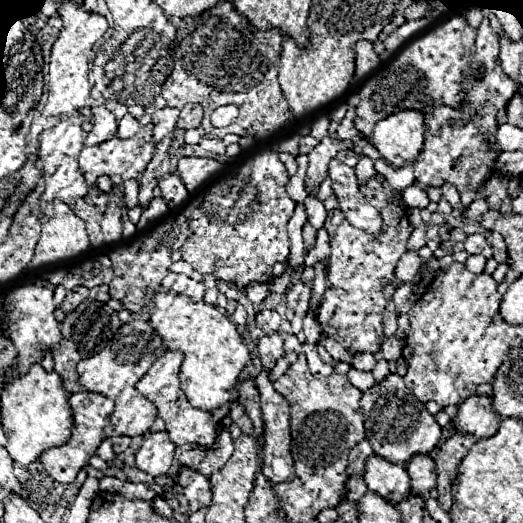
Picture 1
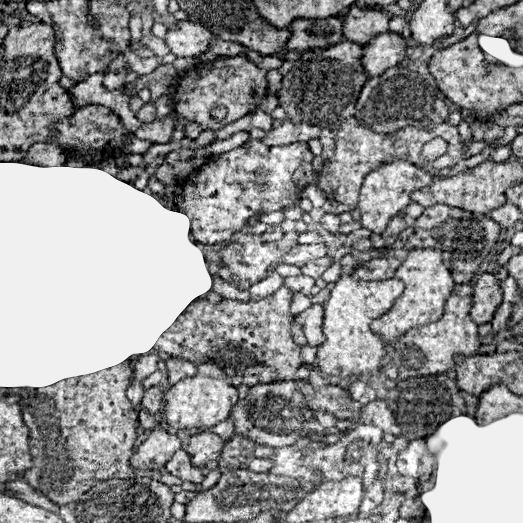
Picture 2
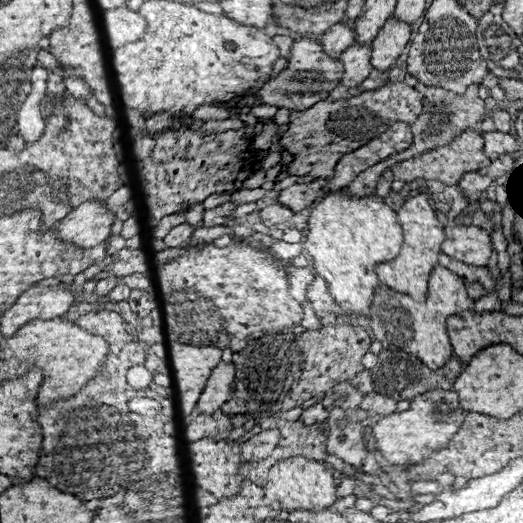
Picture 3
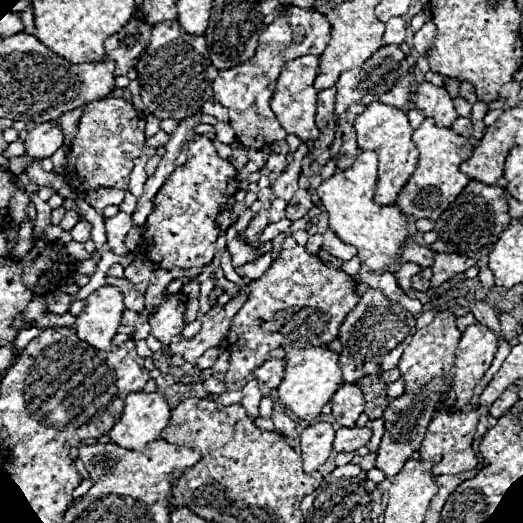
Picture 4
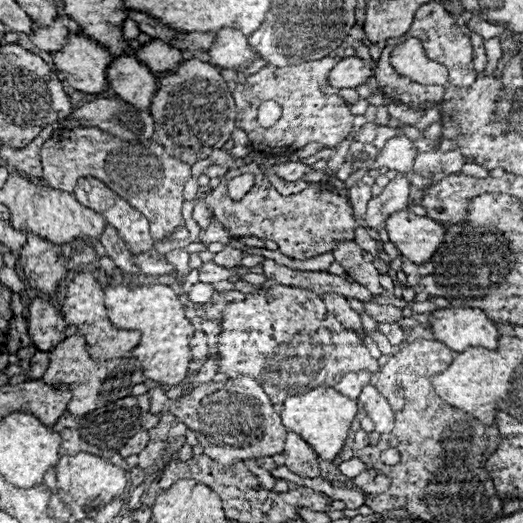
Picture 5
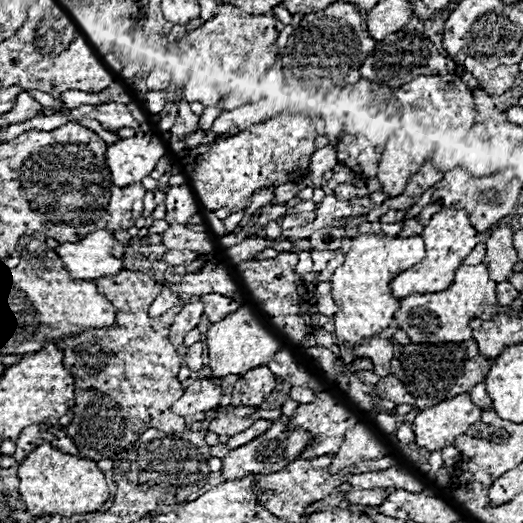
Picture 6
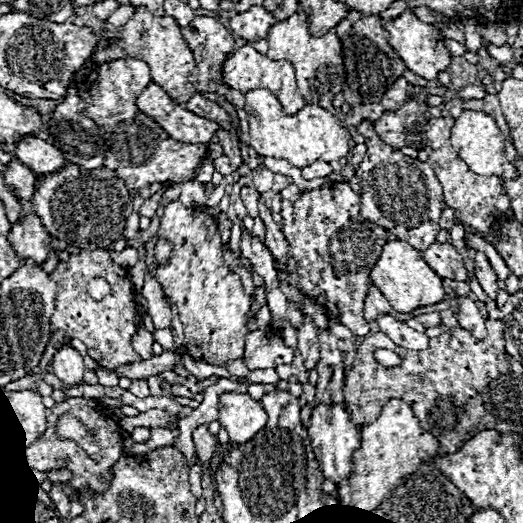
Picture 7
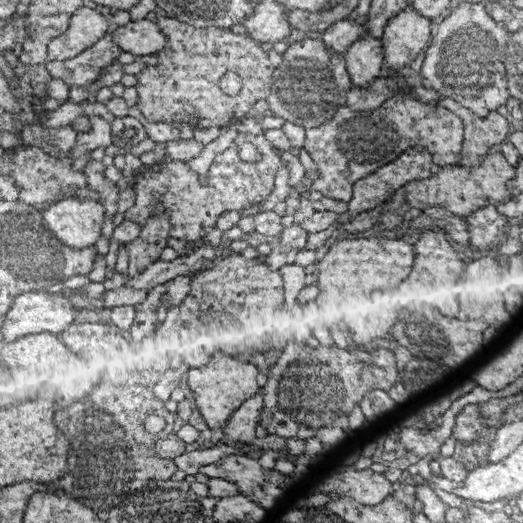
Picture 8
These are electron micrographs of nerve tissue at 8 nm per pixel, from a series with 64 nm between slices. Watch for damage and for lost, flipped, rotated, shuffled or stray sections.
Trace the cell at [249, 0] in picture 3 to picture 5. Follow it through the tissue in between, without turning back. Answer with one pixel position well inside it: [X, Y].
[232, 51]

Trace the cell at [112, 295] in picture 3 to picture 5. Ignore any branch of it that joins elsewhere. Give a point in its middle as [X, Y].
[394, 334]

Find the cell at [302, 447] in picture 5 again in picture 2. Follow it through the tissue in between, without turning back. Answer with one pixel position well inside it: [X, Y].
[206, 447]

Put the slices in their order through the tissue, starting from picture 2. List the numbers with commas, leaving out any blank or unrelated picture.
2, 4, 6, 7, 5, 8, 1, 3

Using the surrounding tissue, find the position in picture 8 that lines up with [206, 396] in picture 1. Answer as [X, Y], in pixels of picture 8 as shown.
[396, 251]

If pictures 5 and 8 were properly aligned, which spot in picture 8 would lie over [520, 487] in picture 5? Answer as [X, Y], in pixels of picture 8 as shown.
[41, 468]

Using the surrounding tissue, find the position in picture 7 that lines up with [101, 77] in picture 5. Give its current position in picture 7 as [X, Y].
[31, 132]

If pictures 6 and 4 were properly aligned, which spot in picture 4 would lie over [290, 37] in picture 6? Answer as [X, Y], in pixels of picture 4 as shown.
[140, 92]

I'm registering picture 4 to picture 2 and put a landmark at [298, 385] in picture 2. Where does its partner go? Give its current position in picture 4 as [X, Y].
[371, 298]

